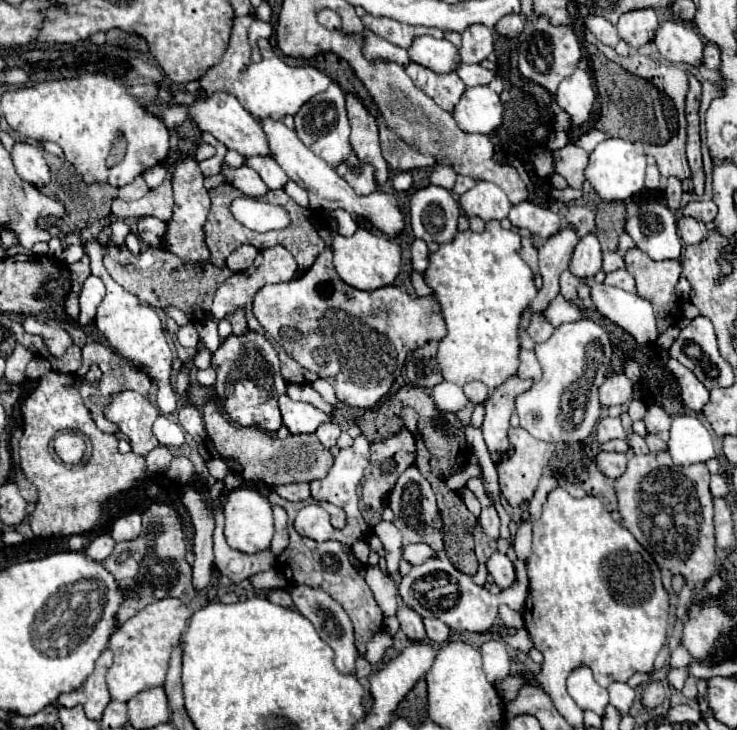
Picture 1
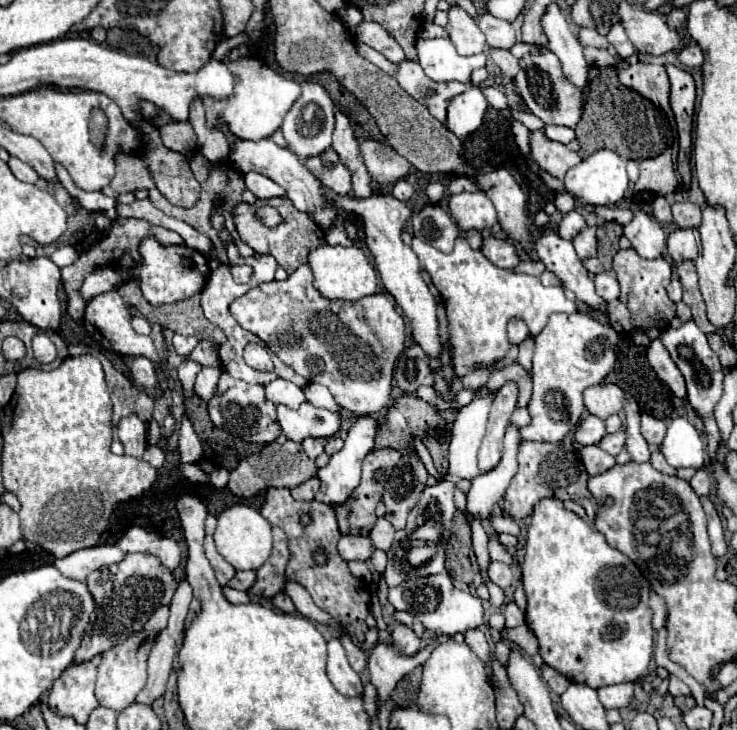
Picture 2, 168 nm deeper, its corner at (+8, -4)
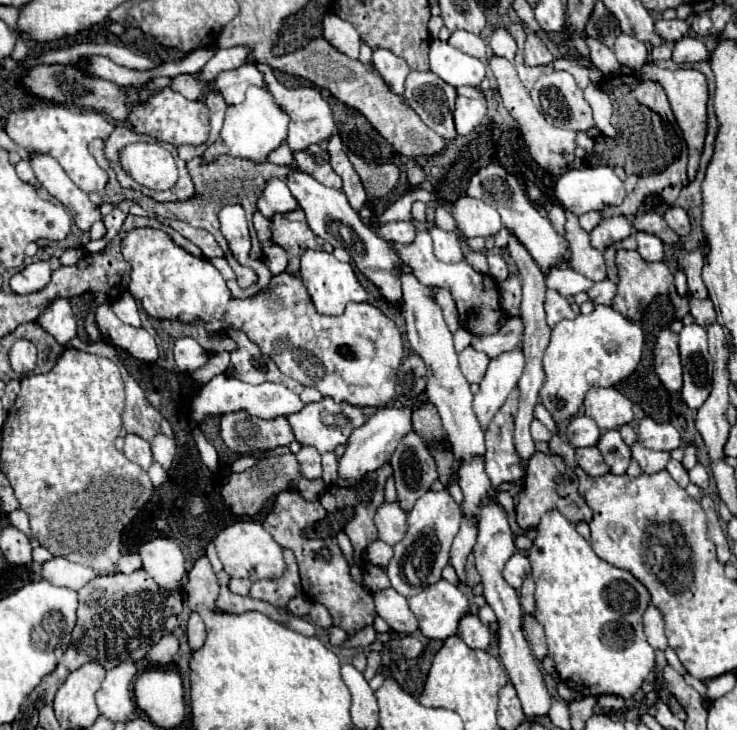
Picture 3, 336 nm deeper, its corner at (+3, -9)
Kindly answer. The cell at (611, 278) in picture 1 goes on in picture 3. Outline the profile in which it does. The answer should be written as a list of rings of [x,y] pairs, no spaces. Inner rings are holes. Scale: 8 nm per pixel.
[[[611,280],[595,282],[595,284],[587,290],[589,300],[591,300],[593,304],[605,304],[605,306],[609,306],[609,304],[611,304],[611,300],[613,300],[615,292],[617,292],[617,286],[615,286]]]

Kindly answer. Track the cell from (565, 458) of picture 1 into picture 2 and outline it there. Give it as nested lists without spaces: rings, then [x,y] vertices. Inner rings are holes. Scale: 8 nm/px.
[[[522,441],[518,449],[518,473],[514,475],[514,481],[508,485],[504,493],[504,513],[512,519],[524,519],[532,513],[534,505],[544,497],[554,499],[572,499],[580,503],[586,509],[588,521],[596,519],[598,501],[594,501],[594,495],[586,489],[588,473],[582,465],[580,455],[574,451],[572,443],[534,443],[534,441]]]

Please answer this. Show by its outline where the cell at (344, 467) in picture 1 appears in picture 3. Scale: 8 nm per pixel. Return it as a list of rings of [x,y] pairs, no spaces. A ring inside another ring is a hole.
[[[387,406],[387,408],[379,408],[361,428],[355,428],[345,448],[345,454],[339,458],[337,486],[353,486],[367,472],[375,472],[379,466],[387,464],[399,440],[411,430],[411,414],[413,414],[413,406],[403,406],[403,408]]]

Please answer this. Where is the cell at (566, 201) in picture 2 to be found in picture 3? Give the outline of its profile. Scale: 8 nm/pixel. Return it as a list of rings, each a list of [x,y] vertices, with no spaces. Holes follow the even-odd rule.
[[[567,212],[567,224],[565,224],[565,238],[569,242],[571,248],[571,268],[583,276],[587,276],[593,282],[605,280],[605,260],[603,260],[603,252],[595,250],[591,246],[589,240],[589,232],[585,232],[579,222],[577,216]]]

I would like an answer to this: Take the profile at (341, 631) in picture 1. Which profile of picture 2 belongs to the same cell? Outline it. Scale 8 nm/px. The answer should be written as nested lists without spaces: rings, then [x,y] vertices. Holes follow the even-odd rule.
[[[332,637],[328,641],[328,677],[332,685],[346,697],[360,697],[364,691],[360,677],[350,667],[346,659],[346,651],[338,637]]]

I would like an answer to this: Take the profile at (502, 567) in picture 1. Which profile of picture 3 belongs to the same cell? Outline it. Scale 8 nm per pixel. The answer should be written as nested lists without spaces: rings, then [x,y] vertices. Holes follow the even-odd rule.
[[[515,552],[509,562],[505,564],[505,570],[503,570],[503,576],[507,580],[509,586],[513,586],[515,590],[521,590],[521,584],[523,584],[523,578],[531,572],[531,566],[529,566],[529,560],[525,554],[521,552]]]

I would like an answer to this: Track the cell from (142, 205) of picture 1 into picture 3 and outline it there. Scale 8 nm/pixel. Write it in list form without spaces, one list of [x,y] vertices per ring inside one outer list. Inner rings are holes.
[[[169,220],[169,226],[173,226],[177,232],[181,232],[187,240],[191,240],[195,246],[199,246],[205,254],[205,258],[215,258],[215,256],[223,256],[221,246],[217,244],[217,240],[213,238],[213,234],[209,234],[203,228],[193,228],[187,222],[181,220]]]

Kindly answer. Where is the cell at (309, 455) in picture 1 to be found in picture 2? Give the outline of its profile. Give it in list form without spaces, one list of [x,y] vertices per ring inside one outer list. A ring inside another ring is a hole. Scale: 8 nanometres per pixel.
[[[288,439],[284,445],[270,443],[260,453],[252,453],[250,457],[240,459],[237,468],[230,472],[228,489],[238,497],[252,497],[258,491],[268,489],[268,487],[294,489],[294,487],[302,485],[304,481],[312,479],[316,475],[316,471],[318,471],[318,467],[314,465],[314,461],[310,461],[310,457],[306,457],[306,453],[302,453],[302,443]]]

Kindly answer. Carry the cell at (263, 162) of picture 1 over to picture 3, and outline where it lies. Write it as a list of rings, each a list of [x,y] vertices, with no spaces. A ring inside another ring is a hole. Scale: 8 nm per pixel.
[[[273,178],[273,180],[267,182],[267,186],[265,186],[265,190],[263,190],[263,194],[257,202],[257,208],[265,218],[271,220],[275,214],[285,214],[285,212],[297,210],[299,204],[295,202],[287,184]]]

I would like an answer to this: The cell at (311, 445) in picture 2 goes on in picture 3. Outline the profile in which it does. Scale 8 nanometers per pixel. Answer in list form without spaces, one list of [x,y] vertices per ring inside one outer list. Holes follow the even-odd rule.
[[[303,446],[297,454],[301,476],[307,480],[321,478],[321,454],[313,446]]]

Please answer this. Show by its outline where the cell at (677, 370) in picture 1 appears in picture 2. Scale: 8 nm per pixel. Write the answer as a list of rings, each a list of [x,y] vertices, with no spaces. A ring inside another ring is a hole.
[[[654,339],[652,345],[648,347],[648,363],[656,371],[656,375],[672,389],[672,393],[678,399],[686,401],[686,383],[684,383],[684,377],[678,371],[676,363],[670,359],[670,355],[668,355],[668,351],[662,345],[660,339]]]

